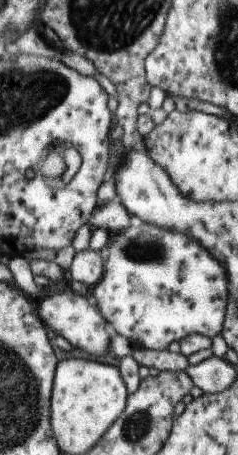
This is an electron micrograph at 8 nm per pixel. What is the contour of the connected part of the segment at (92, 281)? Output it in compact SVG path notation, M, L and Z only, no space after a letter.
M86 249L75 253L68 276L87 286L96 286L104 276L105 266L99 251Z

